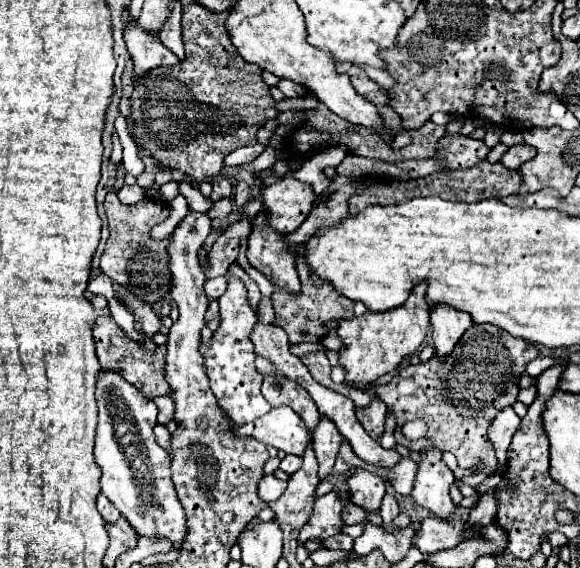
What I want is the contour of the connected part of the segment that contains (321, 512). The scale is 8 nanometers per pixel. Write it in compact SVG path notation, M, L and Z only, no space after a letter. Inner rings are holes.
M327 493L325 497L319 497L315 501L307 527L303 527L299 533L299 545L303 545L311 537L325 541L327 537L341 533L341 527L341 499L335 493Z

